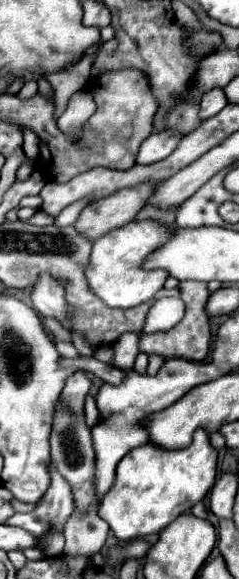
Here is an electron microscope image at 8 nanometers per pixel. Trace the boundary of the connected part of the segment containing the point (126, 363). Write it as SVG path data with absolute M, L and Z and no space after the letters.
M125 332L113 344L117 368L133 368L133 362L139 354L139 338L141 338L141 332L129 332L129 334Z

